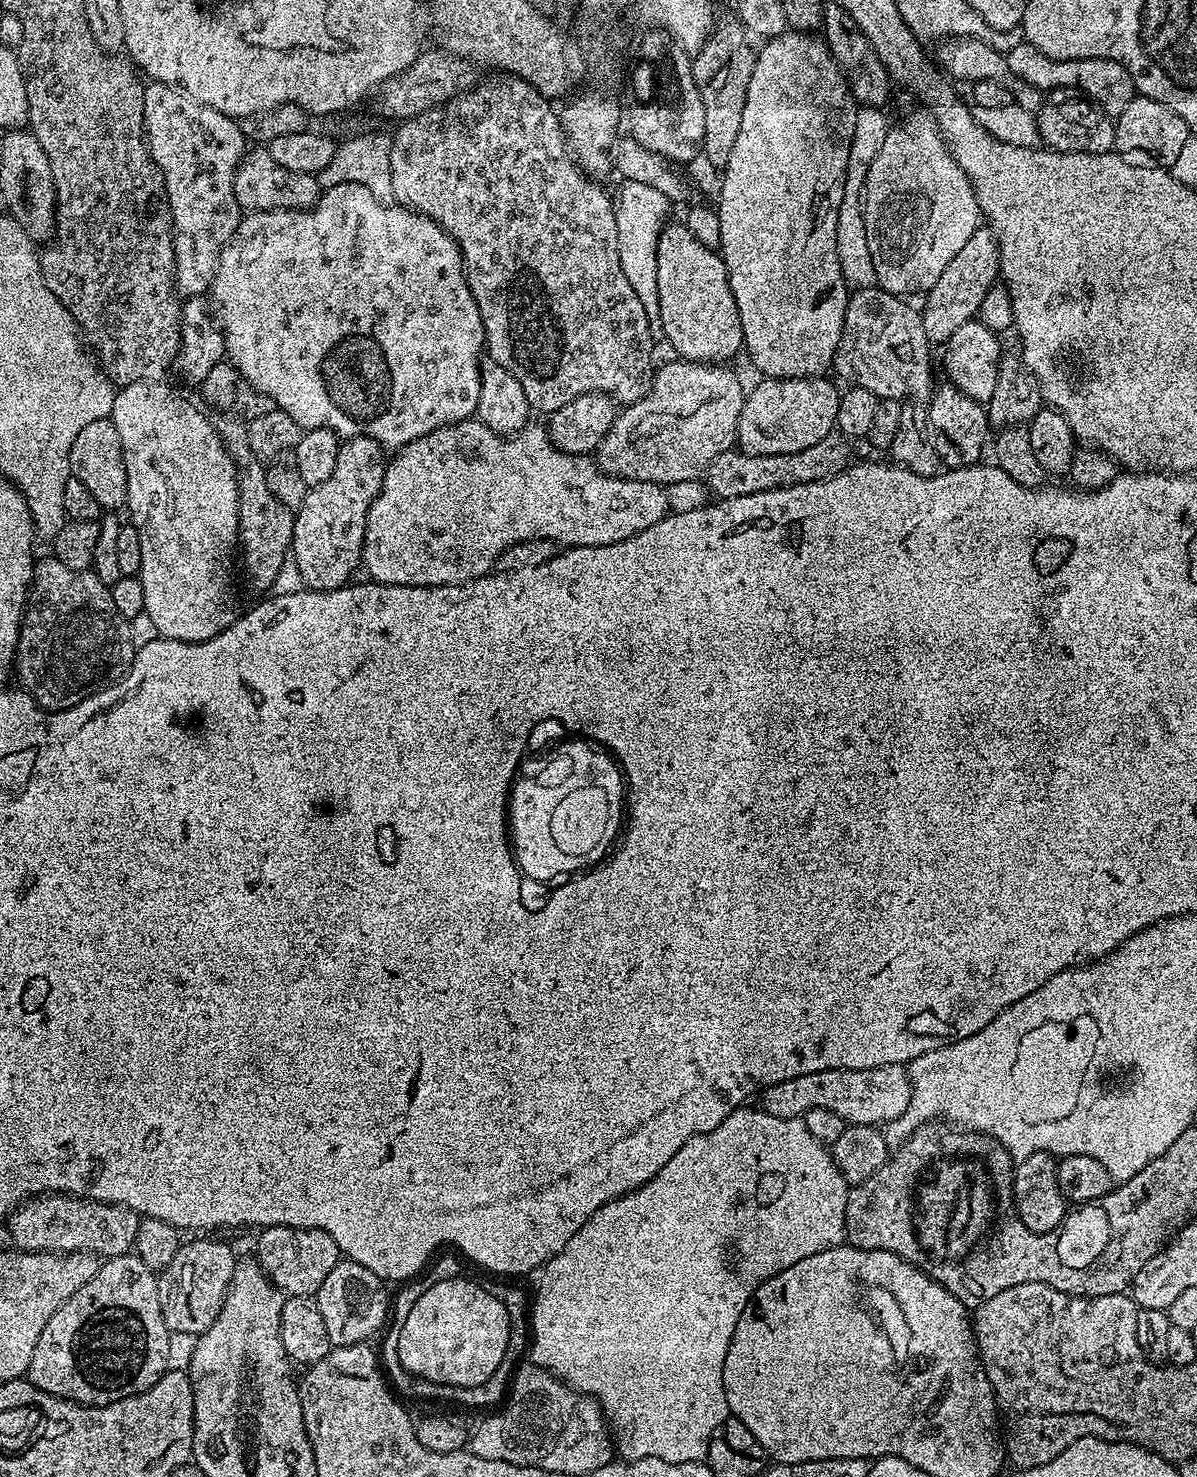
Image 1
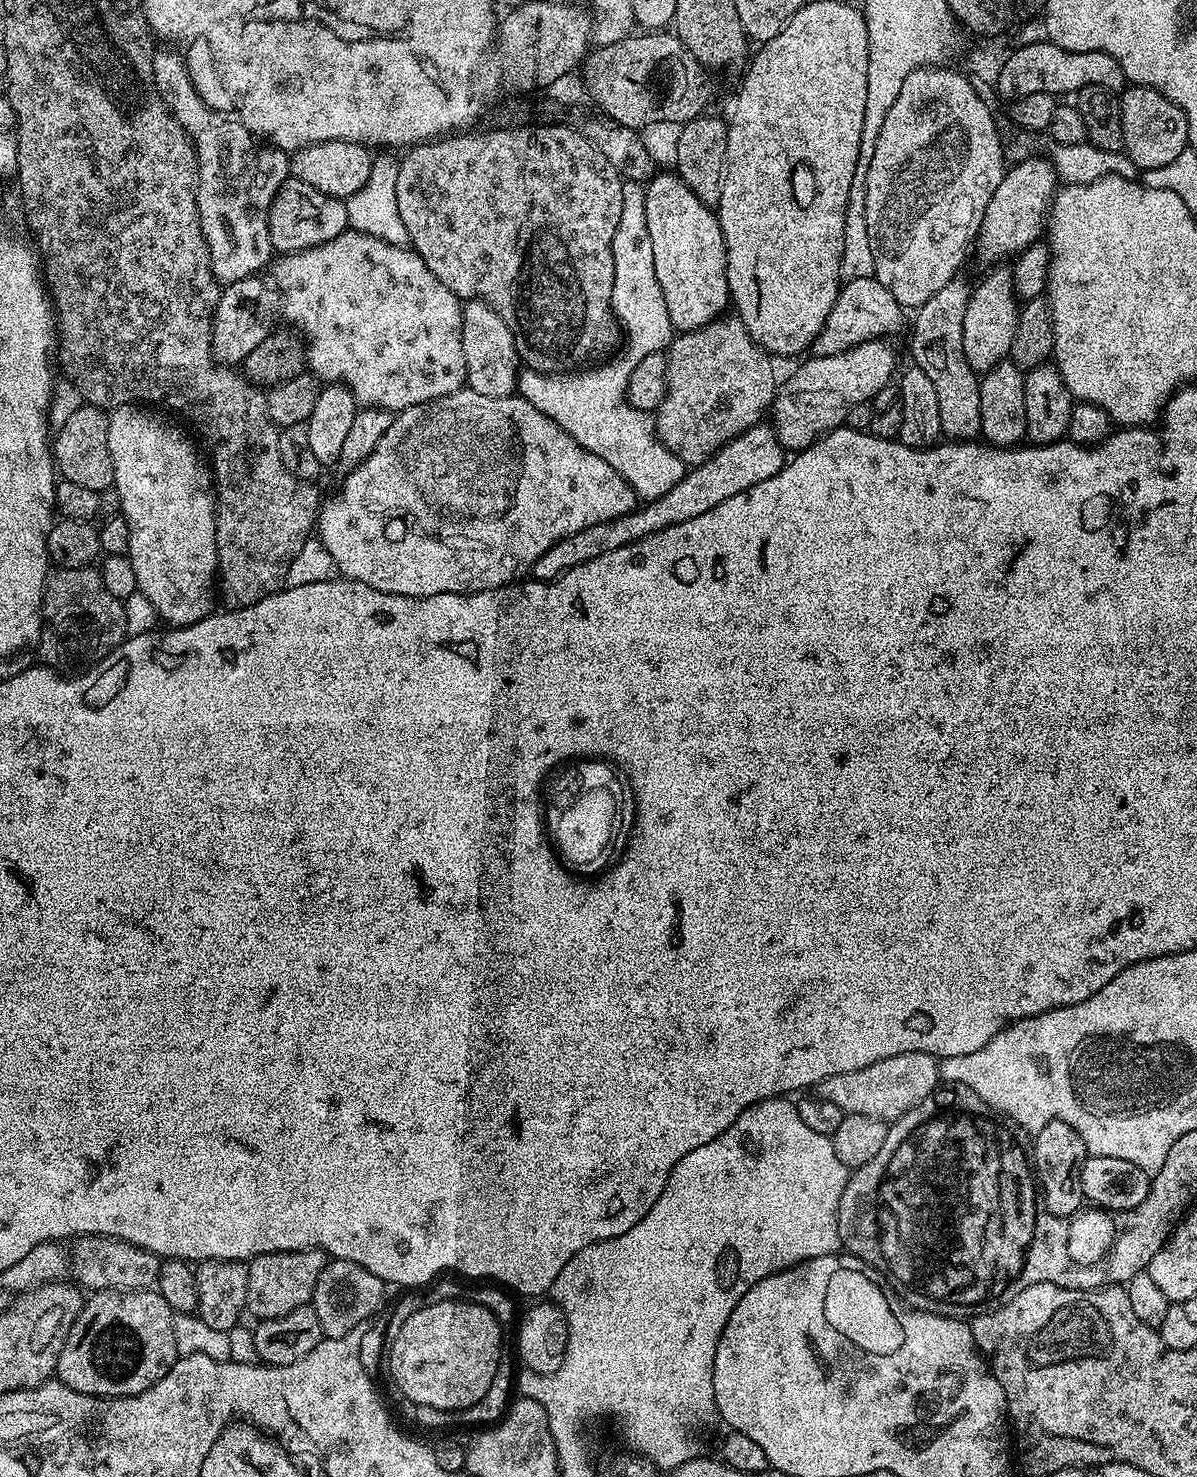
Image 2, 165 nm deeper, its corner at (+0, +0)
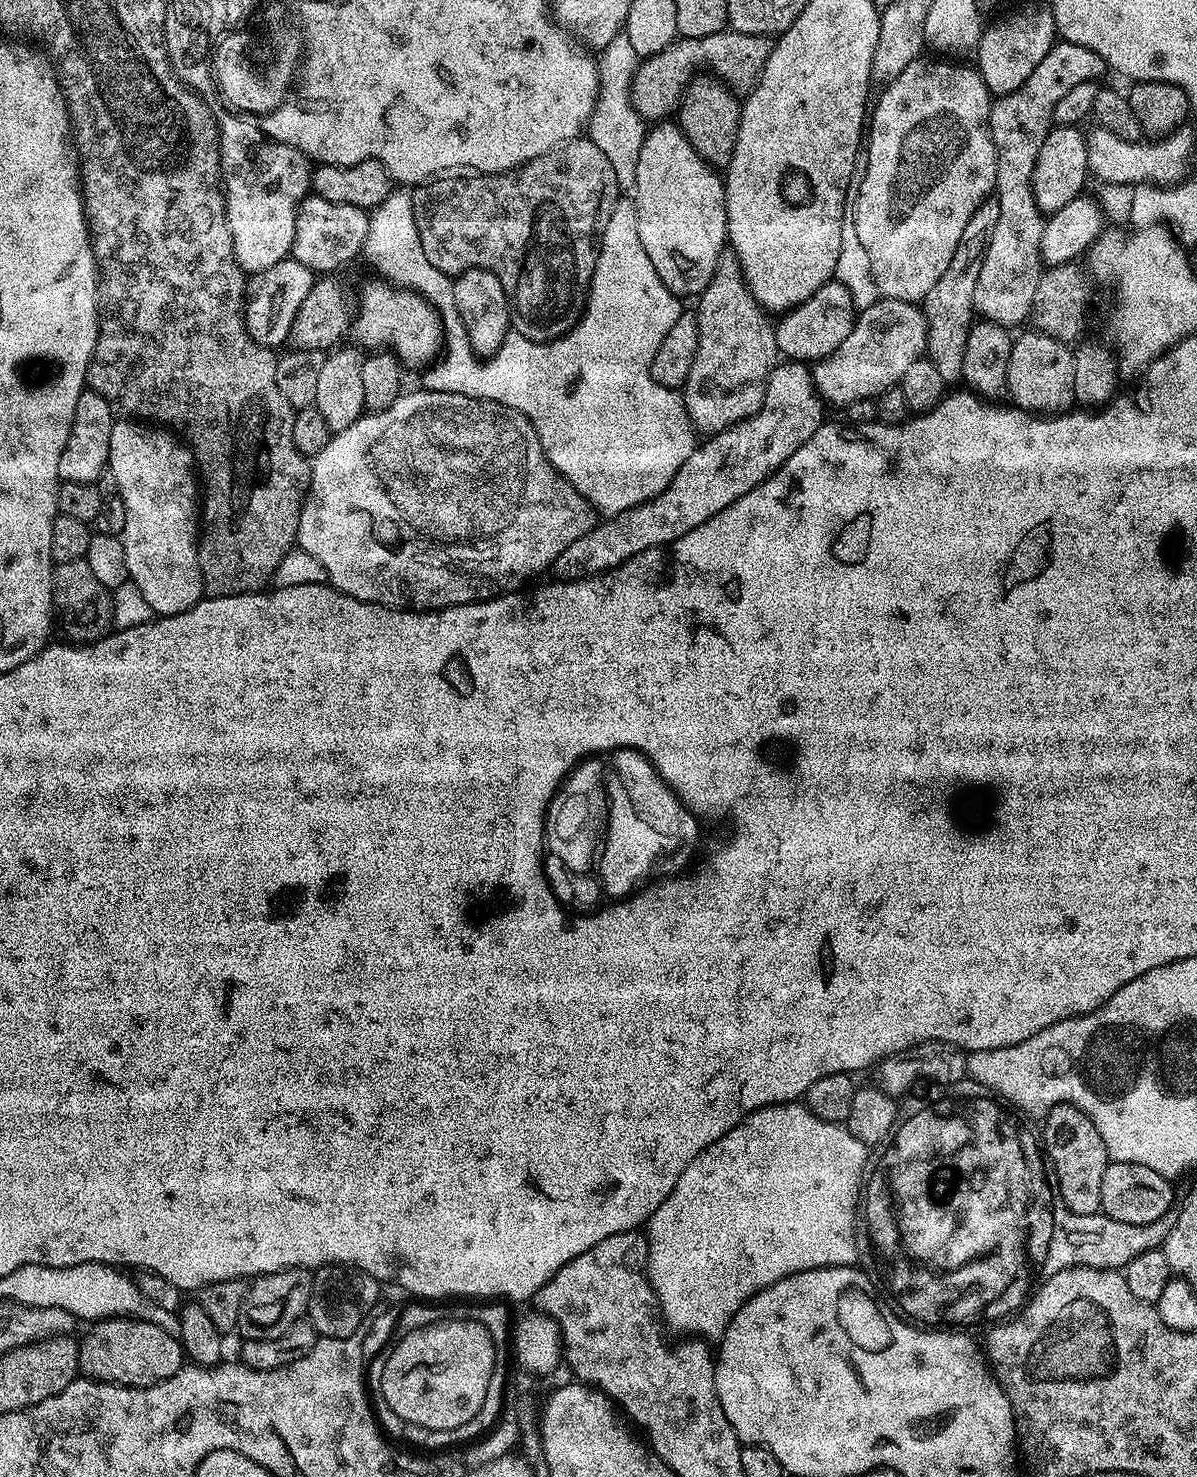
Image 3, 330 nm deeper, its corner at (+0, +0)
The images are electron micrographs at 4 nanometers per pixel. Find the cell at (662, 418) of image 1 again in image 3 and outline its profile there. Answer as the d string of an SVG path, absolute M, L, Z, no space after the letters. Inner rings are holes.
M735 251L721 252L718 266L714 266L714 278L700 293L698 303L698 354L682 395L693 425L715 434L750 418L762 406L768 376L778 363L776 329L769 313L748 288Z

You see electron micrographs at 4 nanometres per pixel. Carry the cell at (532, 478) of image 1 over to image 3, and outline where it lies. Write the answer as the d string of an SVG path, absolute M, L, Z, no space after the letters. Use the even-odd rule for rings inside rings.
M405 391L386 410L382 410L381 412L368 412L358 417L354 423L346 426L346 430L335 433L330 438L330 442L326 442L326 446L319 454L311 457L312 477L308 483L308 491L304 497L304 505L300 511L296 544L303 552L311 554L312 557L318 558L318 562L322 562L322 566L328 575L328 584L335 588L337 592L345 592L347 596L353 596L367 604L380 604L384 608L399 608L410 612L439 612L442 608L453 608L459 604L479 604L481 600L493 600L495 596L507 596L510 592L523 589L527 585L524 583L531 576L536 576L539 572L544 571L547 573L551 569L554 561L558 558L558 554L562 554L562 550L566 550L566 546L570 546L570 542L575 542L576 539L582 538L582 534L586 534L594 526L594 519L592 520L592 516L594 517L594 509L592 505L584 500L582 494L578 494L578 490L574 490L574 486L570 486L567 478L560 475L553 464L544 457L544 453L540 451L538 434L534 430L534 426L530 426L530 422L522 414L518 414L518 410L510 410L498 402L479 400L478 398L470 398L462 394L454 394L453 392L419 391Z

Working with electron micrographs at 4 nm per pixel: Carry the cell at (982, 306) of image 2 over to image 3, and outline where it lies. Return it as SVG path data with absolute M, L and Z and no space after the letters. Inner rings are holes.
M1060 40L1034 66L1034 74L1022 82L1022 86L1013 92L1007 92L992 105L992 113L988 115L988 128L992 131L992 141L996 147L996 187L994 195L998 206L998 223L994 226L994 238L990 238L990 246L982 258L982 271L978 273L978 282L974 282L972 295L973 309L983 319L990 320L1003 328L1015 329L1015 324L1027 321L1032 315L1034 306L1034 290L1038 290L1040 273L1045 267L1042 250L1042 230L1046 219L1036 204L1035 192L1032 189L1034 166L1038 162L1038 150L1042 150L1042 142L1046 142L1046 134L1054 126L1054 110L1078 82L1096 80L1106 72L1104 59L1094 50L1086 50L1086 46L1071 44L1068 40Z

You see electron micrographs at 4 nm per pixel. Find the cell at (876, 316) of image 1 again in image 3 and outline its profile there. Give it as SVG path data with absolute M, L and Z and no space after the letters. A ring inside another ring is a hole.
M835 278L827 280L809 300L783 313L775 321L777 353L792 362L824 360L838 350L842 342L846 342L846 334L850 334L856 317L852 296L844 289L844 285Z

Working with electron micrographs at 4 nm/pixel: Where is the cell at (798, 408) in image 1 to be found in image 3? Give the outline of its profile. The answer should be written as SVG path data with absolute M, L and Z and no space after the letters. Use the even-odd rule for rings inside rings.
M878 298L857 315L850 334L846 334L846 342L842 342L842 346L838 346L838 350L834 350L831 356L819 361L814 374L817 391L829 405L847 406L855 400L871 400L887 388L897 387L912 363L925 355L927 346L928 318L919 303Z

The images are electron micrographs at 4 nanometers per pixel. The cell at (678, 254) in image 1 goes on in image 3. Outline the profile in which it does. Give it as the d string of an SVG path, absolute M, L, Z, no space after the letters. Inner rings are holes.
M656 122L645 131L642 150L638 153L634 203L638 218L638 238L642 238L642 247L646 249L650 262L654 262L658 278L662 278L664 285L675 296L699 297L710 278L714 278L714 266L718 266L718 258L726 248L726 194L721 173L697 154L679 123Z

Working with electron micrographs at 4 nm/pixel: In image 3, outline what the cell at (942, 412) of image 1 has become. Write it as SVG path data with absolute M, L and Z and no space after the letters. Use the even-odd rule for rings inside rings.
M995 195L987 196L970 214L970 222L966 222L966 231L958 241L958 250L954 250L954 258L950 258L950 266L938 278L938 283L930 289L930 294L922 302L924 314L928 318L927 359L938 366L938 374L946 382L959 381L964 375L962 358L966 350L968 330L974 323L972 295L974 282L978 282L978 273L982 271L982 258L990 246L990 238L994 238L994 226L998 223L998 202Z

